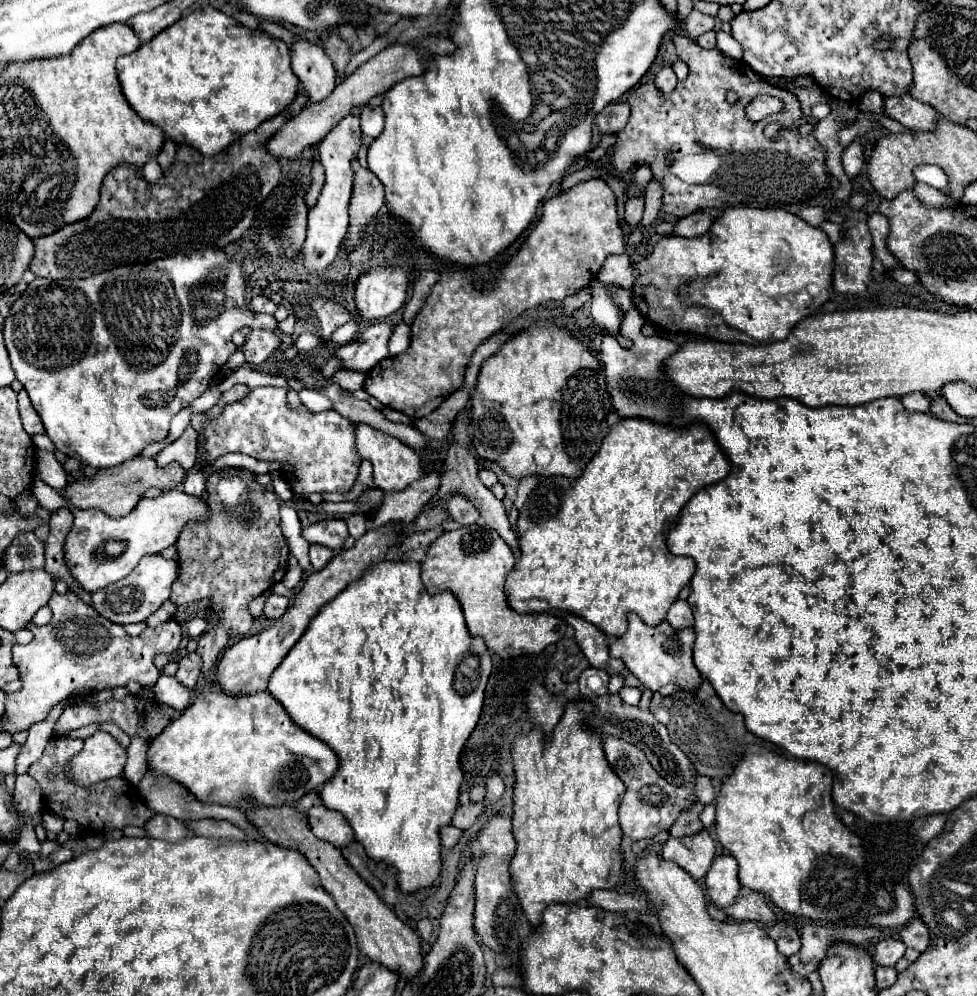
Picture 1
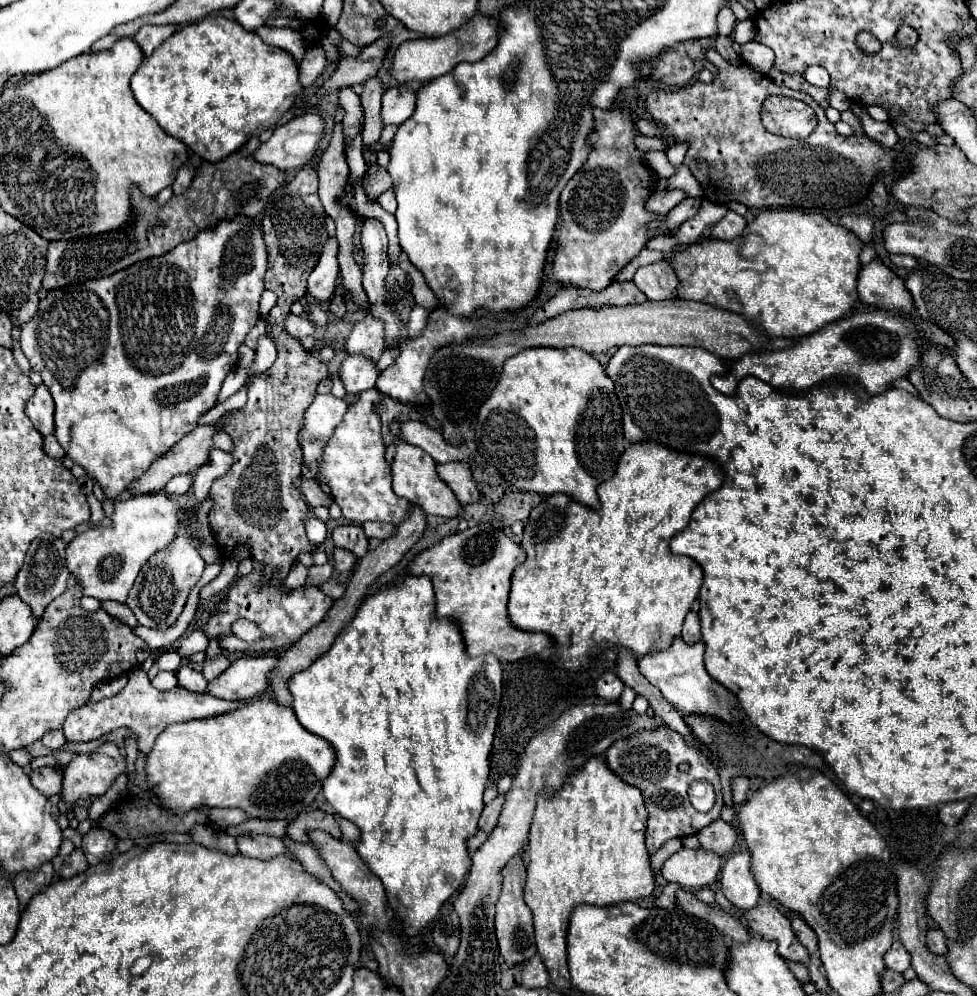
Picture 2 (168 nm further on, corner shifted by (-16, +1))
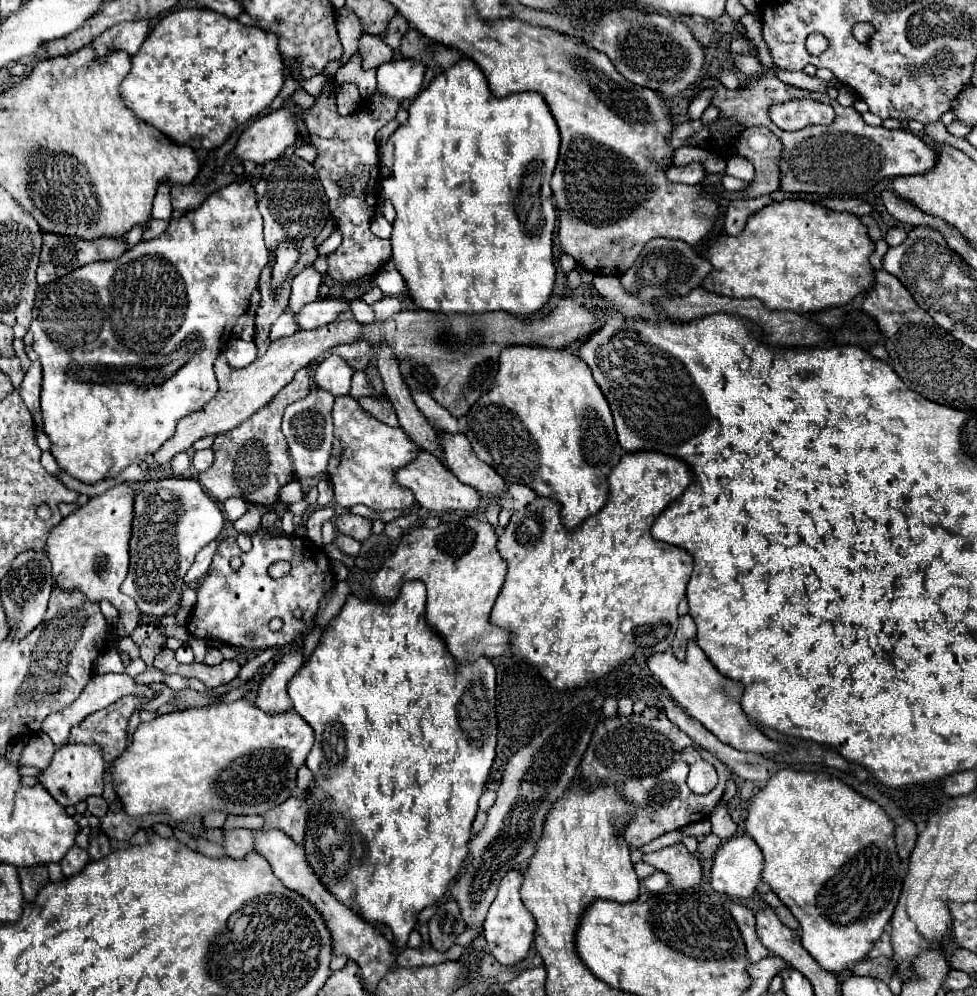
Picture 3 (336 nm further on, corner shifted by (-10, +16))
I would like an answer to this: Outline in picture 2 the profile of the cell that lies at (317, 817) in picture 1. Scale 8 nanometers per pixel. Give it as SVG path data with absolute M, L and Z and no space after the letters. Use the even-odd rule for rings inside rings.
M308 809L308 811L300 813L294 821L290 821L288 827L286 827L286 837L296 841L296 843L310 843L308 833L314 831L314 829L322 829L322 831L330 833L334 839L342 837L334 815L320 811L320 809L316 809L316 811Z

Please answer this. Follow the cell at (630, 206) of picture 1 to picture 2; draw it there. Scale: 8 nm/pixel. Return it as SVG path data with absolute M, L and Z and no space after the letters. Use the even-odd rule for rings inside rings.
M662 189L662 191L656 191L650 199L648 199L648 203L646 203L646 207L648 207L648 211L652 211L652 213L660 213L660 215L666 215L670 209L674 209L680 201L684 201L688 195L684 193L684 191L680 191L680 189Z

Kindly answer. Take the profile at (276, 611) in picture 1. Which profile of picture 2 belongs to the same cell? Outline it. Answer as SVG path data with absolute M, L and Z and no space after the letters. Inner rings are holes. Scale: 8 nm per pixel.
M328 561L328 563L324 563L322 567L310 567L310 573L308 573L308 579L306 579L306 585L310 585L310 583L324 583L324 581L328 581L330 577L332 577L332 573L334 573L334 565Z

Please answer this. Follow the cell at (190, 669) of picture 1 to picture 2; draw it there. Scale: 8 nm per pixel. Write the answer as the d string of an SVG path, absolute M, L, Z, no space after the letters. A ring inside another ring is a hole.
M220 655L216 659L210 659L210 661L204 661L202 663L202 673L206 677L206 681L212 681L216 679L218 675L222 675L230 665L230 657L228 655Z

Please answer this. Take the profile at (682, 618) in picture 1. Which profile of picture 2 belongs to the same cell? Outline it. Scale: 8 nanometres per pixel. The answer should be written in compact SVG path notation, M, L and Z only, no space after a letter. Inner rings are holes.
M688 613L686 621L684 621L684 629L682 629L682 639L684 643L692 645L702 641L702 633L700 633L700 621L698 621L698 613Z

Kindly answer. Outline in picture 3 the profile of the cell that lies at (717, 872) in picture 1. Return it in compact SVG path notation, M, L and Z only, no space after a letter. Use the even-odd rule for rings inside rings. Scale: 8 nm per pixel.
M732 836L714 854L710 884L720 894L748 898L760 882L762 862L762 852L750 836Z

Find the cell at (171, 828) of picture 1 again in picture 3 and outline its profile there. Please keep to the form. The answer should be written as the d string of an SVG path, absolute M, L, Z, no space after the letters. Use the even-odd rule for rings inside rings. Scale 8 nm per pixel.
M234 828L234 830L224 830L224 850L228 856L242 858L244 854L254 850L254 838L252 832L246 828Z

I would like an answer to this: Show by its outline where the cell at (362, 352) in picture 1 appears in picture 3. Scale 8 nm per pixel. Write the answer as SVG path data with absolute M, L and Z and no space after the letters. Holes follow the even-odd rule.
M328 356L314 372L314 380L320 388L332 392L334 396L344 396L350 392L350 380L354 370L350 364L338 356Z

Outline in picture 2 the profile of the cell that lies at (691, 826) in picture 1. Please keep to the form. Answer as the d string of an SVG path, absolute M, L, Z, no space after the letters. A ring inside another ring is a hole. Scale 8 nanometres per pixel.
M716 819L708 827L704 827L704 831L698 831L696 837L704 849L714 851L718 857L724 857L732 851L734 843L736 843L736 829L728 823L724 823L722 819Z

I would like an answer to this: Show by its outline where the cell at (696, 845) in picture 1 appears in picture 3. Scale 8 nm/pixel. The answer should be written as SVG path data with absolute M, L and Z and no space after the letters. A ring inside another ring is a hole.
M682 842L646 854L644 862L652 864L656 870L670 874L674 888L692 888L702 882L700 860L694 854L690 854Z

